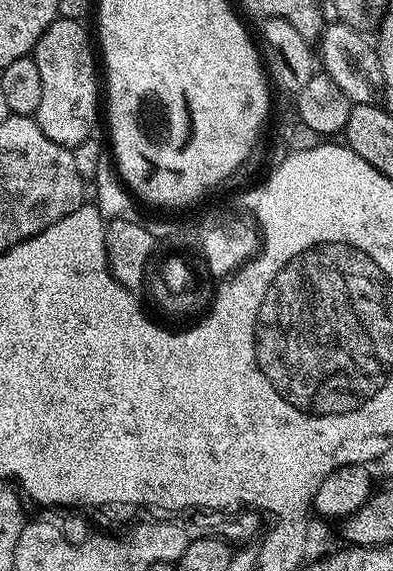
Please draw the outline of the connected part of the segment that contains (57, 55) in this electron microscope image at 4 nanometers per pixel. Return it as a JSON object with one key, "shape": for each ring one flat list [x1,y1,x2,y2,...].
{"shape":[[58,18,53,21,51,26,47,26,47,30,41,35,39,42,35,45,31,53,35,66,39,66,39,74,43,81,43,98,39,98,39,110,35,113,37,125,43,130,43,134,47,134,47,138,51,138,51,142,59,142,64,148,70,150,72,150,79,142,88,140,94,135,93,123,97,120,97,80,99,84,99,68,98,65,97,68,93,65,93,56,95,60,95,48,94,45,93,48,89,45,89,36,85,33,85,26,86,25,79,20,62,20]]}

